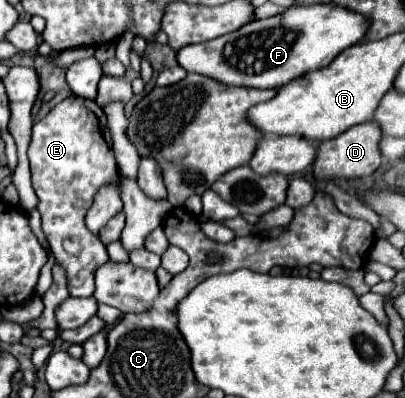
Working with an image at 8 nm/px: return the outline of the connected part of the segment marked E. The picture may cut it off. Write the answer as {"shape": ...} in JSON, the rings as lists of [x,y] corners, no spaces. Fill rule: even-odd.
{"shape":[[[68,97],[58,103],[44,119],[32,127],[32,143],[28,149],[32,187],[38,197],[38,211],[42,215],[42,231],[54,251],[56,261],[68,269],[68,291],[72,297],[90,297],[94,293],[94,273],[108,261],[106,245],[88,233],[84,217],[100,187],[112,185],[118,179],[118,167],[112,153],[112,135],[106,125],[106,115],[96,101],[82,97]]]}

